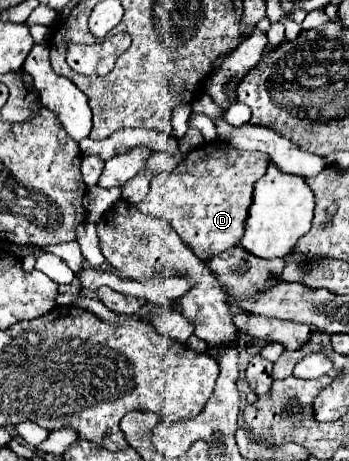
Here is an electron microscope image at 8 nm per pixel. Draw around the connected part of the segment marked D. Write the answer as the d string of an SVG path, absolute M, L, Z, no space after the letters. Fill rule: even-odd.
M204 143L188 153L188 157L170 173L164 177L158 175L150 183L148 195L140 203L170 203L166 211L166 219L172 221L174 231L184 239L184 243L196 253L200 261L208 261L210 257L218 255L220 251L226 251L230 247L236 247L240 243L240 235L244 235L244 219L248 217L248 203L252 203L252 191L254 183L266 173L268 169L268 155L260 155L260 151L240 151L224 143Z

